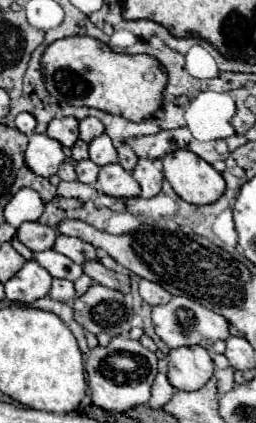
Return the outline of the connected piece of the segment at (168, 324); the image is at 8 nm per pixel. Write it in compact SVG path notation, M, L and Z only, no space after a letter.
M172 296L172 300L168 304L154 306L152 308L152 322L154 322L156 334L162 338L162 342L168 348L194 346L194 344L210 348L216 340L226 340L230 336L228 322L220 314L204 308L202 304L198 304L186 296Z

